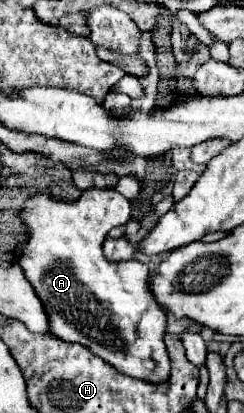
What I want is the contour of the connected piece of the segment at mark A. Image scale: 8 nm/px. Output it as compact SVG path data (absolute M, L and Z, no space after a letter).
M89 189L71 203L53 199L49 191L39 191L25 201L19 217L27 227L29 239L17 263L27 281L31 281L31 287L35 287L35 295L43 301L43 309L47 309L51 333L63 341L89 347L97 357L129 377L149 383L167 381L171 371L169 355L163 343L167 315L149 291L149 269L135 257L127 261L109 261L103 253L103 233L109 233L113 227L125 225L131 219L131 203L113 189Z

